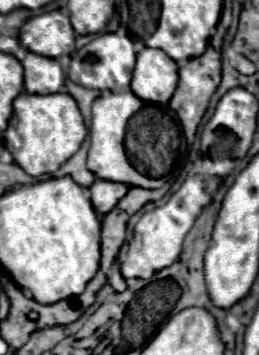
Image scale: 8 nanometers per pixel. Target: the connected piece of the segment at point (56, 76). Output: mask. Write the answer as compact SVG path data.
M28 52L22 60L24 86L28 94L54 94L64 86L64 72L52 58Z

